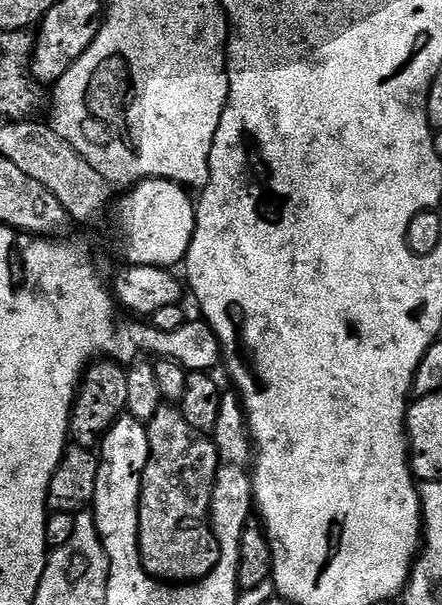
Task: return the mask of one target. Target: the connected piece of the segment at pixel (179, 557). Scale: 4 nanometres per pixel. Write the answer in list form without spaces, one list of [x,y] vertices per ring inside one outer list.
[[[162,405],[156,417],[146,424],[146,432],[148,465],[142,474],[138,498],[138,548],[142,567],[152,578],[171,585],[196,583],[212,573],[218,560],[218,542],[210,524],[212,489],[218,472],[218,444],[209,434],[192,429],[174,405]]]

